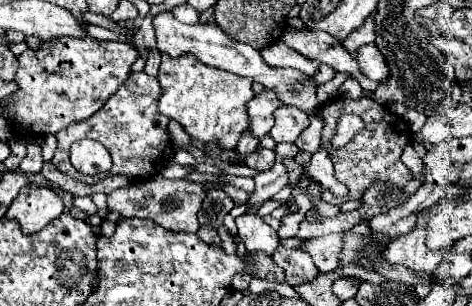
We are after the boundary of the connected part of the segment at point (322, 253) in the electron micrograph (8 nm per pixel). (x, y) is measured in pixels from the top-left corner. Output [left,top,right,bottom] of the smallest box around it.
[296,233,344,273]

